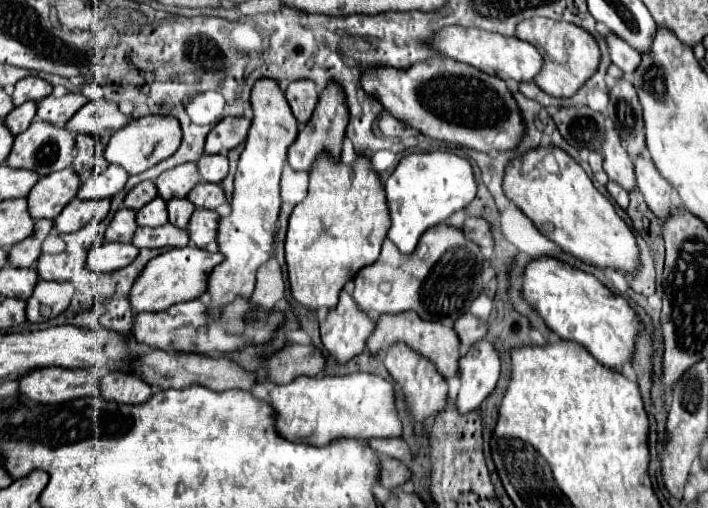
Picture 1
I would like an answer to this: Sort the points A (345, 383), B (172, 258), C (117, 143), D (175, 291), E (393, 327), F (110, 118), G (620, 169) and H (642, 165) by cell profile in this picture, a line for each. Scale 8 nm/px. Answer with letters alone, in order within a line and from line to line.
A
B D
C
E
F
G
H

